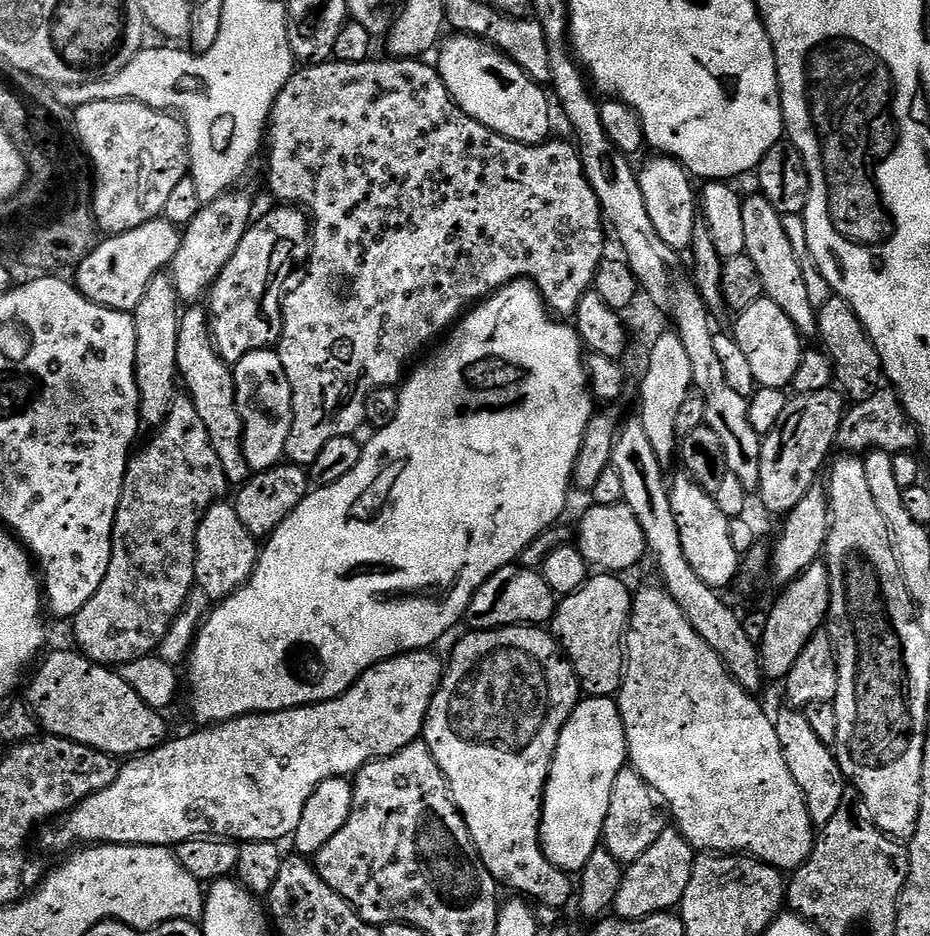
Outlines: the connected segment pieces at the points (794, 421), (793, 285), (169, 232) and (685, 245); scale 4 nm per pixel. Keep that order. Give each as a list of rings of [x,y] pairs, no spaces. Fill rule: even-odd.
[[[835,387],[818,390],[814,394],[805,396],[793,395],[789,399],[786,410],[782,410],[782,418],[778,418],[778,426],[774,426],[774,430],[770,430],[767,436],[763,437],[760,445],[762,478],[758,495],[766,511],[784,518],[794,510],[794,506],[798,506],[798,502],[802,502],[802,498],[806,498],[806,494],[817,483],[816,475],[819,474],[820,467],[824,463],[825,465],[829,463],[828,455],[831,454],[832,448],[837,447],[836,435],[840,429],[840,423],[844,420],[845,411],[846,397]]]
[[[753,194],[743,197],[742,222],[746,233],[745,253],[754,262],[758,270],[758,278],[762,278],[764,296],[769,300],[778,302],[782,310],[786,310],[786,318],[794,322],[801,337],[815,337],[817,308],[810,302],[810,293],[806,291],[806,278],[804,277],[804,264],[802,257],[794,250],[789,236],[786,235],[784,217],[765,196]]]
[[[157,218],[129,232],[118,232],[101,239],[96,249],[74,268],[74,283],[87,300],[113,308],[119,312],[135,313],[146,286],[155,276],[161,275],[171,265],[182,232],[169,220]]]
[[[657,155],[643,169],[639,169],[642,198],[646,198],[646,210],[650,210],[650,222],[662,237],[666,246],[677,250],[691,249],[694,230],[698,223],[698,192],[692,189],[693,177],[671,156]]]

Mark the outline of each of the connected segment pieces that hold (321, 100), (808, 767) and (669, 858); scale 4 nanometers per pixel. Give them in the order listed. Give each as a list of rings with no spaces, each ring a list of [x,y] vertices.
[[[333,58],[327,64],[297,67],[278,94],[266,129],[269,190],[280,199],[277,201],[285,205],[316,211],[316,220],[314,216],[310,224],[312,255],[306,265],[308,273],[296,289],[293,287],[285,295],[284,325],[278,345],[282,366],[292,387],[292,425],[290,438],[286,438],[284,455],[291,463],[301,466],[311,466],[330,438],[350,436],[361,426],[365,421],[368,395],[375,388],[399,385],[405,379],[408,359],[415,352],[423,353],[423,348],[431,340],[439,341],[465,312],[481,300],[488,299],[512,280],[531,280],[544,296],[545,305],[557,317],[572,318],[582,298],[595,285],[598,266],[606,259],[604,213],[590,182],[584,177],[584,167],[575,143],[567,144],[564,140],[549,138],[543,144],[523,144],[506,138],[482,126],[482,122],[470,118],[470,114],[458,107],[450,90],[446,90],[446,82],[442,82],[439,71],[433,65],[431,68],[420,58],[376,59],[369,58],[355,64]]]
[[[784,706],[780,713],[775,713],[778,743],[782,745],[782,758],[786,758],[786,766],[790,766],[790,774],[794,774],[794,782],[798,782],[798,790],[806,798],[806,810],[810,814],[813,825],[817,829],[825,828],[838,814],[838,806],[842,806],[846,781],[836,761],[836,753],[826,746],[826,742],[818,739],[810,722],[806,722],[803,711],[791,706]]]
[[[672,826],[665,827],[664,832],[658,834],[658,842],[654,842],[642,858],[624,868],[622,886],[618,886],[614,905],[615,915],[622,920],[641,920],[675,909],[686,894],[686,886],[690,886],[692,864],[696,857],[697,853],[681,832]]]

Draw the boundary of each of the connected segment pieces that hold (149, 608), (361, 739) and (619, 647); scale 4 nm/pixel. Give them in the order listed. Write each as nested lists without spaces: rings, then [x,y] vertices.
[[[177,398],[172,402],[172,408],[163,424],[155,429],[156,437],[149,442],[148,448],[144,448],[135,453],[128,461],[128,474],[124,478],[124,489],[118,502],[118,510],[114,518],[114,530],[112,531],[112,553],[110,554],[110,566],[106,570],[106,578],[102,578],[102,586],[78,610],[76,616],[71,617],[72,632],[76,635],[75,647],[86,657],[93,660],[96,664],[105,666],[121,666],[126,663],[134,662],[143,656],[153,655],[163,645],[166,634],[170,626],[178,618],[178,614],[188,603],[188,596],[196,587],[196,539],[198,538],[198,526],[203,520],[203,516],[210,510],[212,504],[223,501],[224,496],[230,491],[230,485],[226,474],[222,470],[222,462],[218,462],[218,454],[214,454],[214,446],[206,434],[206,422],[198,418],[198,410],[194,410],[194,402],[191,398]]]
[[[432,650],[402,652],[399,656],[378,662],[363,672],[354,686],[347,688],[341,696],[321,704],[284,708],[281,712],[256,712],[253,716],[239,716],[201,727],[201,732],[192,732],[177,740],[169,738],[151,752],[131,757],[110,786],[90,794],[71,812],[65,812],[57,828],[55,823],[45,823],[39,829],[40,844],[48,852],[64,853],[77,846],[101,844],[168,848],[201,835],[200,823],[203,820],[212,828],[218,827],[220,820],[225,820],[228,823],[227,839],[233,842],[284,842],[287,836],[289,839],[295,833],[298,822],[302,822],[302,810],[306,810],[310,794],[314,794],[326,778],[355,777],[371,760],[393,756],[398,750],[421,739],[432,699],[446,667],[445,661],[439,660],[434,653]]]
[[[616,574],[593,575],[577,592],[557,603],[556,614],[550,621],[550,631],[572,663],[585,697],[615,697],[624,681],[626,633],[634,592],[620,580],[623,579]]]

